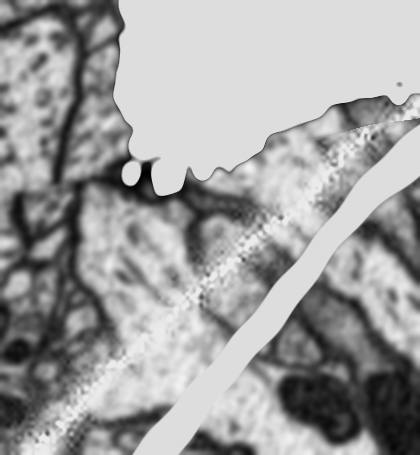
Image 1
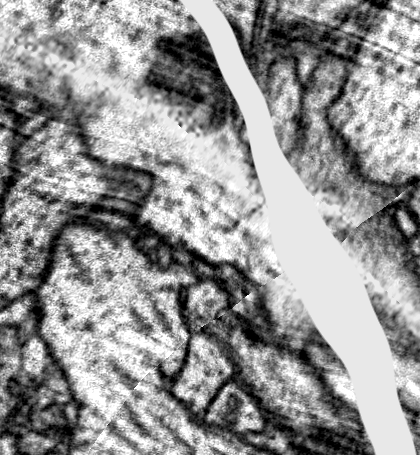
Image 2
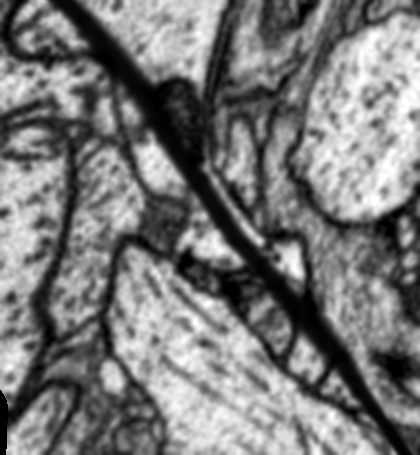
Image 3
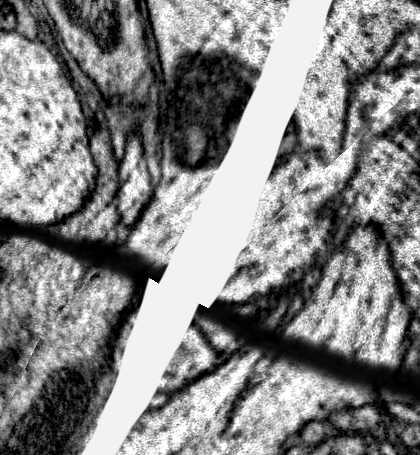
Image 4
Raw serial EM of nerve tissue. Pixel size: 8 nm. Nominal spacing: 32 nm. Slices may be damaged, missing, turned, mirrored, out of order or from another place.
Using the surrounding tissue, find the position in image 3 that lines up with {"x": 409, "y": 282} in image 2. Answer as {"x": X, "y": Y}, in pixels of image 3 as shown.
{"x": 400, "y": 298}

